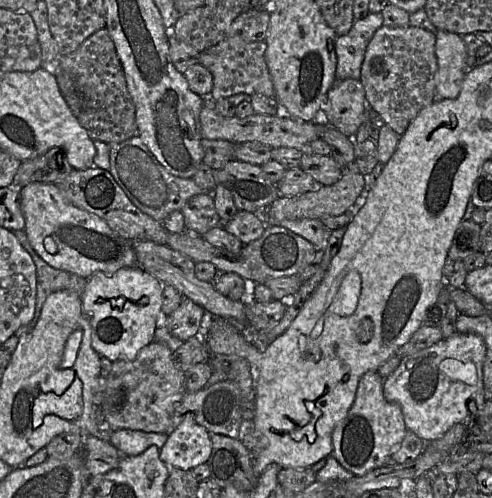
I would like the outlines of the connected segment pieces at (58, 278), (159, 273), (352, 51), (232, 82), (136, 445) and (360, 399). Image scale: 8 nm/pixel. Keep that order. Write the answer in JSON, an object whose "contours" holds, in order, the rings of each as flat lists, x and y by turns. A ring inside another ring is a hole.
{"contours":[[[24,230,12,231,24,249,31,255,37,274,36,308,33,320,38,320,46,298,53,292,70,291,81,296,88,279,56,269,43,260,31,246]],[[132,240,136,254,137,267,143,269,163,285,170,285,184,297,199,304,205,312,216,317,235,318,247,323,245,301,232,300,218,292,212,282,200,281,195,275,195,262,184,254,169,248,166,245,156,244,148,240]],[[369,13,366,17,356,20,347,34,337,37,337,80,359,80,366,48,375,32,382,26,382,14]],[[237,33,200,52,199,64,207,68,213,76,213,89,209,99,217,101,237,94,274,97,275,90,265,60,266,49,265,41,247,42]],[[132,430,110,431,109,442,123,456,137,456,150,446,161,448,167,441,167,433,144,433]],[[368,371,358,382,352,406,346,417,333,431,332,456,354,476,361,476,386,465,406,432,401,406,385,398,383,379,379,373]]]}

